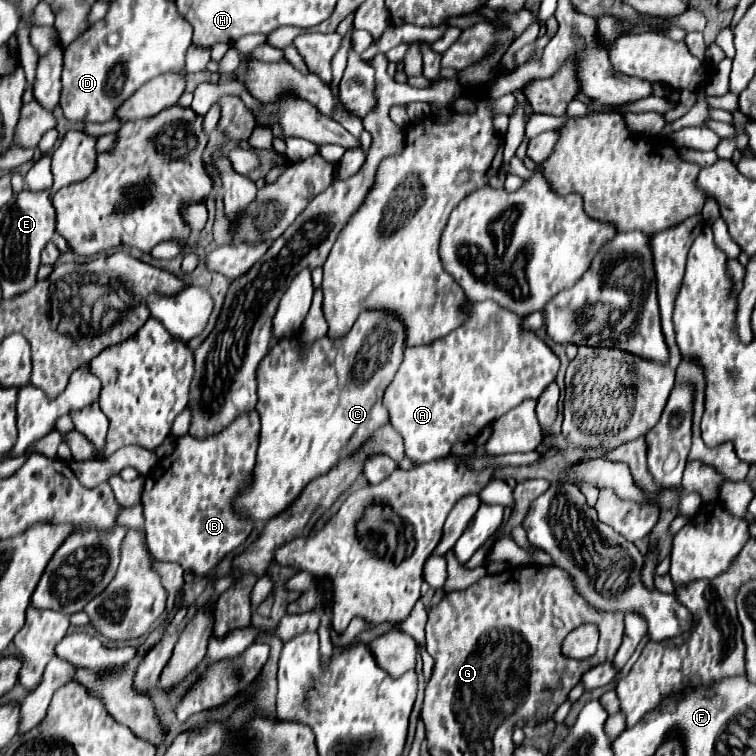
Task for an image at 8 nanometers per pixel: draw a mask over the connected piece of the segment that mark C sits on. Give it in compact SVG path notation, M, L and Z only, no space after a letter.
M367 310L361 312L351 332L343 338L331 340L325 336L311 344L307 352L299 352L297 338L283 338L269 350L257 368L257 412L261 422L257 464L251 482L245 484L233 500L235 514L251 518L257 526L269 522L273 516L281 514L311 480L327 474L339 460L357 454L367 438L389 424L389 414L381 398L401 364L403 342L405 328L397 318L387 312Z

